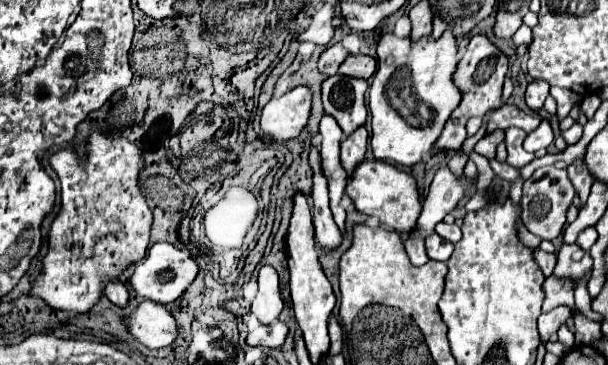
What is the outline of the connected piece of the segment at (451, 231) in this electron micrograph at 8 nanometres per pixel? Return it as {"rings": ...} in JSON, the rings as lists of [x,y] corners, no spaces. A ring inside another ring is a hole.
{"rings":[[[439,223],[437,227],[435,227],[435,233],[439,235],[439,237],[443,237],[445,241],[451,241],[451,243],[457,243],[459,239],[461,239],[461,229],[453,223],[453,225],[447,225],[447,223]]]}

